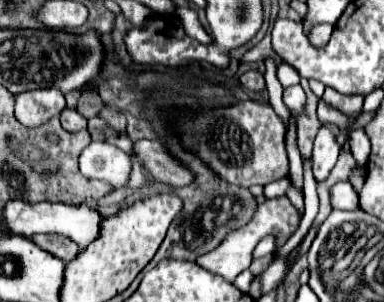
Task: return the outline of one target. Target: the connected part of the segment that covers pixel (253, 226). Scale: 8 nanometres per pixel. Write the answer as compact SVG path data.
M279 196L279 198L273 198L273 200L265 200L263 204L257 206L253 218L251 218L243 228L231 230L231 232L221 240L221 244L219 244L215 250L211 250L211 252L199 256L199 258L197 258L197 264L201 264L201 268L205 268L205 270L209 270L209 272L213 272L213 274L223 276L227 282L233 282L235 276L245 270L245 262L249 262L249 252L255 248L255 244L257 244L261 238L265 238L265 236L275 236L275 252L273 252L273 254L277 254L277 250L279 250L279 248L289 240L289 236L299 228L299 222L301 222L301 212L289 202L287 196Z

